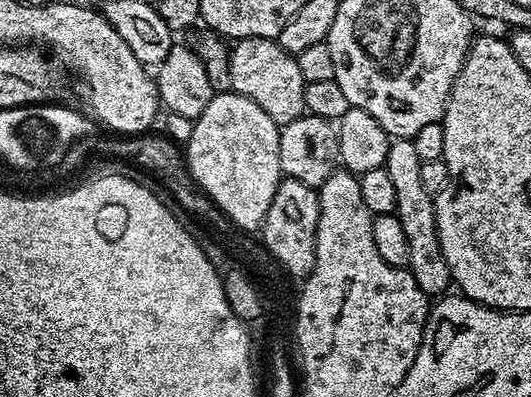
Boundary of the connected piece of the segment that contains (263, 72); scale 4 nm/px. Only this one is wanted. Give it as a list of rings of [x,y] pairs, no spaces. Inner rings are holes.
[[[264,37],[240,39],[229,48],[229,55],[229,90],[248,97],[248,101],[256,101],[256,105],[260,105],[260,109],[264,109],[264,113],[268,113],[268,117],[272,117],[272,121],[278,124],[279,128],[307,114],[305,105],[307,84],[300,74],[300,65],[295,56],[289,55],[279,45],[277,39]]]

